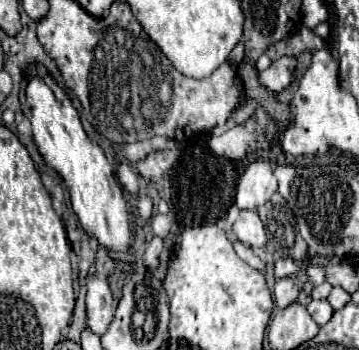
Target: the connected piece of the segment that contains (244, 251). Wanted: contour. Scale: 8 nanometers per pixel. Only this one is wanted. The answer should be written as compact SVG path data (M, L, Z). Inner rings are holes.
M235 241L235 251L237 251L237 255L239 255L243 261L247 261L253 269L257 269L259 273L265 275L265 263L255 255L255 251L253 251L251 247L243 245L241 241Z

